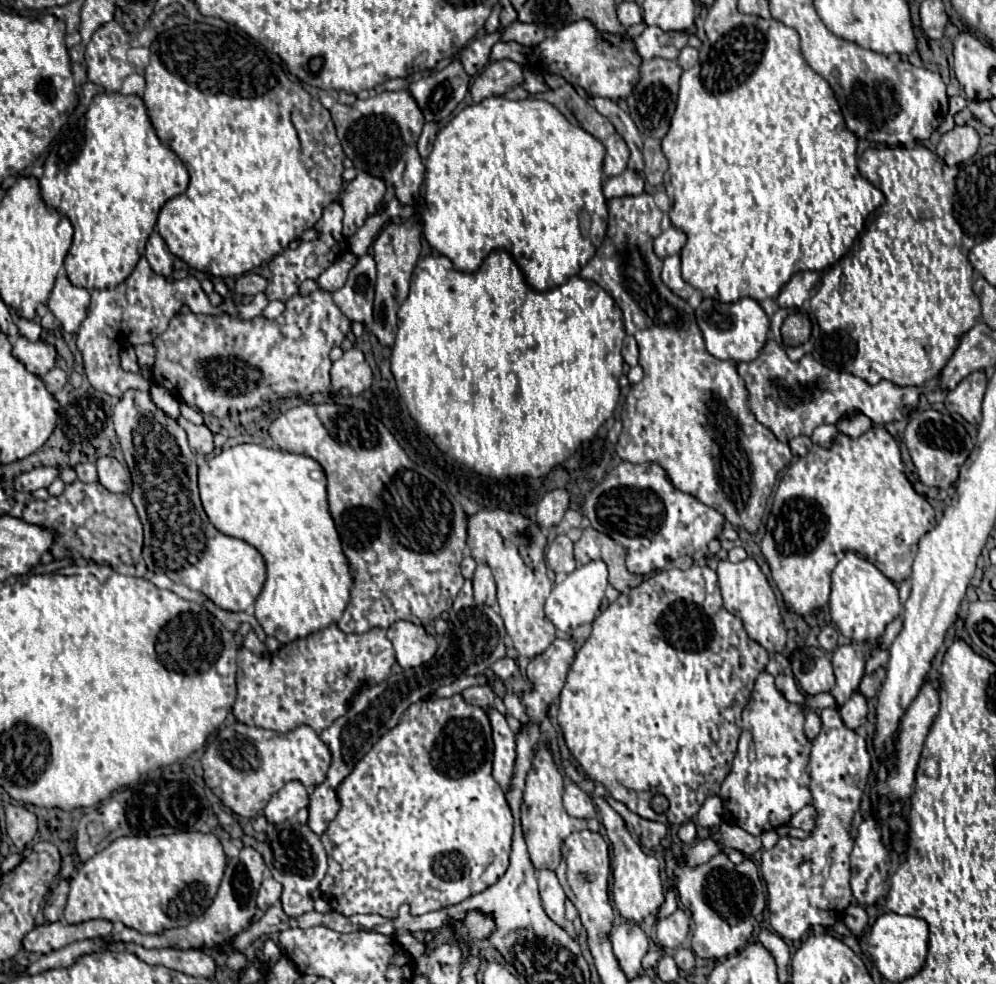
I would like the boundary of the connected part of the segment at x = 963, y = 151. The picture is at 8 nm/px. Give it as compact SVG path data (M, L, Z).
M956 125L952 131L942 135L936 147L936 155L944 159L948 165L958 165L970 159L978 151L978 147L980 147L980 137L976 129L970 125L962 125L962 127Z

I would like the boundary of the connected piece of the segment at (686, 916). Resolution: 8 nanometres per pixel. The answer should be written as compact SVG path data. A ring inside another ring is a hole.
M676 909L672 915L668 915L656 923L658 943L668 951L676 949L678 945L684 943L686 935L688 935L688 927L690 927L690 913L684 909Z

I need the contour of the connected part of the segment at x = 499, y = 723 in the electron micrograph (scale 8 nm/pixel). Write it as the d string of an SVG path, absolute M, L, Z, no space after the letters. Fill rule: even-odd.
M494 707L486 709L486 713L492 725L492 739L494 739L492 777L504 791L508 791L514 773L514 761L516 761L516 735L508 727L504 715L498 713Z

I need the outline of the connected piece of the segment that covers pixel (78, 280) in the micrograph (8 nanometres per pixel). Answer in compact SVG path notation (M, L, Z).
M100 93L92 99L84 115L80 131L62 131L48 149L40 193L48 207L66 215L74 227L72 247L64 259L64 269L72 285L92 289L114 289L136 267L142 257L148 235L152 233L162 205L184 193L188 187L188 171L178 155L158 137L148 119L144 101L136 95Z

